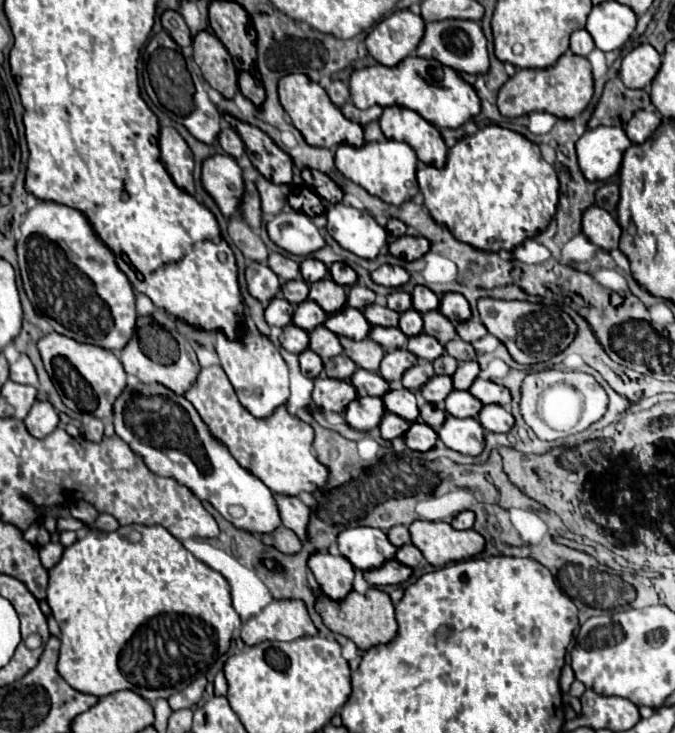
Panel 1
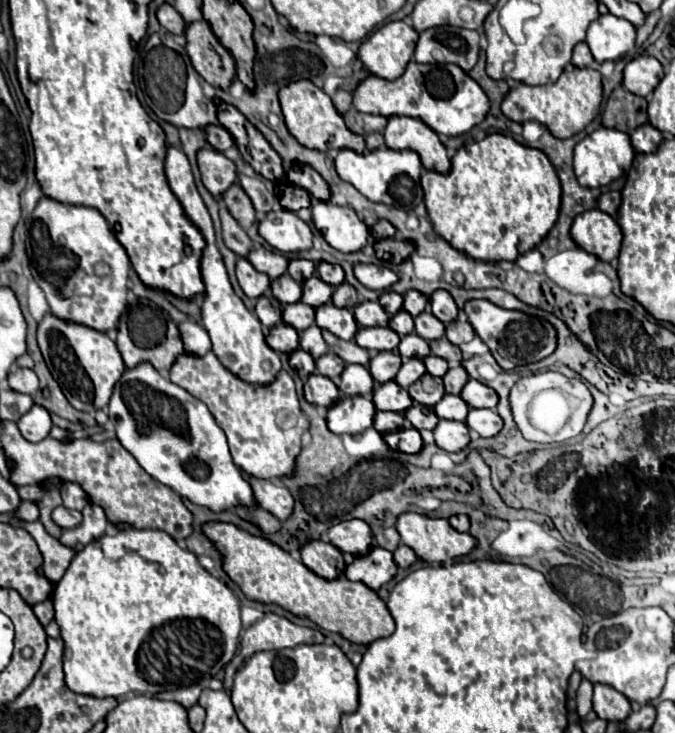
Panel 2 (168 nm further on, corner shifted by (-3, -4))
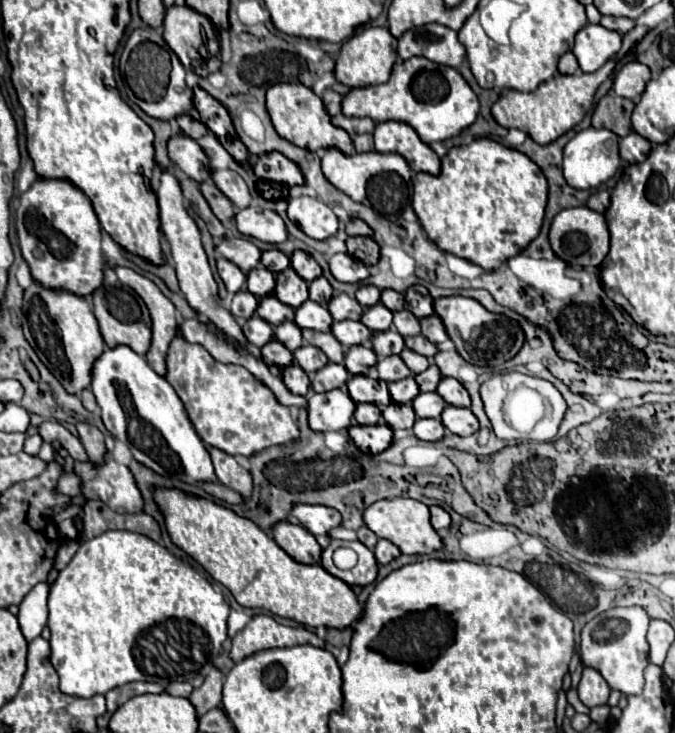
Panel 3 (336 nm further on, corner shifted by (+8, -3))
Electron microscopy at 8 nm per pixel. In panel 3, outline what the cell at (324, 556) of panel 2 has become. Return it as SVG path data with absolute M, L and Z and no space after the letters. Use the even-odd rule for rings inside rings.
M279 521L277 525L273 525L271 531L273 531L275 543L295 561L307 563L307 565L319 563L321 545L305 527L291 521Z

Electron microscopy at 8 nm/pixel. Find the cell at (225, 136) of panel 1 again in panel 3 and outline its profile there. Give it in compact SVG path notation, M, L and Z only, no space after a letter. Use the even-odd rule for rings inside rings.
M189 115L177 117L177 125L179 125L181 131L183 131L185 135L189 135L191 139L199 139L199 137L203 137L203 135L207 133L207 127L205 127L201 121L197 121L197 119L189 117Z

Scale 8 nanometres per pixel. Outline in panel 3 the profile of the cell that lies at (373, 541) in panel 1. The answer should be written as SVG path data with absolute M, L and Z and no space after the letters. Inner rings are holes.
M293 505L291 515L313 535L327 535L329 529L339 527L341 523L341 515L337 513L337 509L325 505Z

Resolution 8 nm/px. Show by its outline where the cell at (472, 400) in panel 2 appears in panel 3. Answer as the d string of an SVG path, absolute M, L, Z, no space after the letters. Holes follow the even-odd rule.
M443 377L437 385L437 393L443 397L445 403L449 405L455 405L455 407L469 407L471 405L471 399L469 399L469 393L465 391L465 387L453 379L453 377Z

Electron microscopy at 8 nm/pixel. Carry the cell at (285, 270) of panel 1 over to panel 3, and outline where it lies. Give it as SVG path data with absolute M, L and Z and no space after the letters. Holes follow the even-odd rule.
M225 237L219 245L215 245L215 253L223 255L231 263L235 263L243 273L257 267L259 259L261 259L261 251L251 241L233 239L233 237Z

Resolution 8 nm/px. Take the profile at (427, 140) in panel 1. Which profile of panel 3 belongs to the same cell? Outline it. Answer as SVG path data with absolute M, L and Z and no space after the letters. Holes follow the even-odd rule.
M399 121L377 123L375 131L375 149L379 153L399 153L411 171L423 171L429 175L439 175L441 163L437 153L425 145L413 127Z

